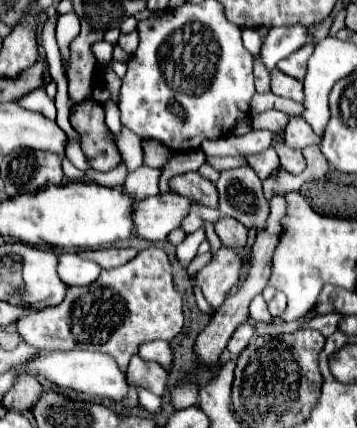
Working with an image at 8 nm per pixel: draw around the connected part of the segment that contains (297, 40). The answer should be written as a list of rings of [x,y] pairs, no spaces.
[[[304,25],[270,29],[270,33],[262,45],[262,51],[260,51],[260,57],[262,57],[264,65],[268,67],[268,71],[272,71],[280,59],[292,55],[302,45],[306,45],[308,37],[310,37],[310,31]]]

